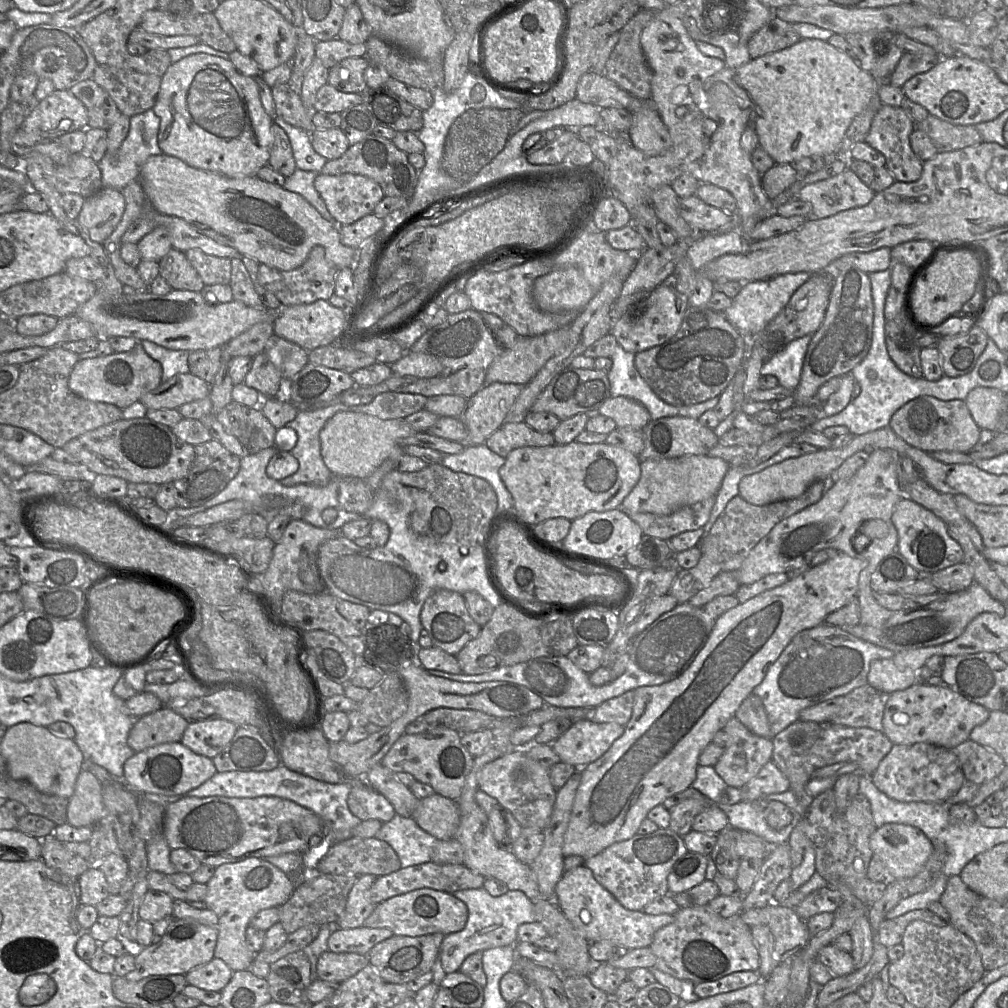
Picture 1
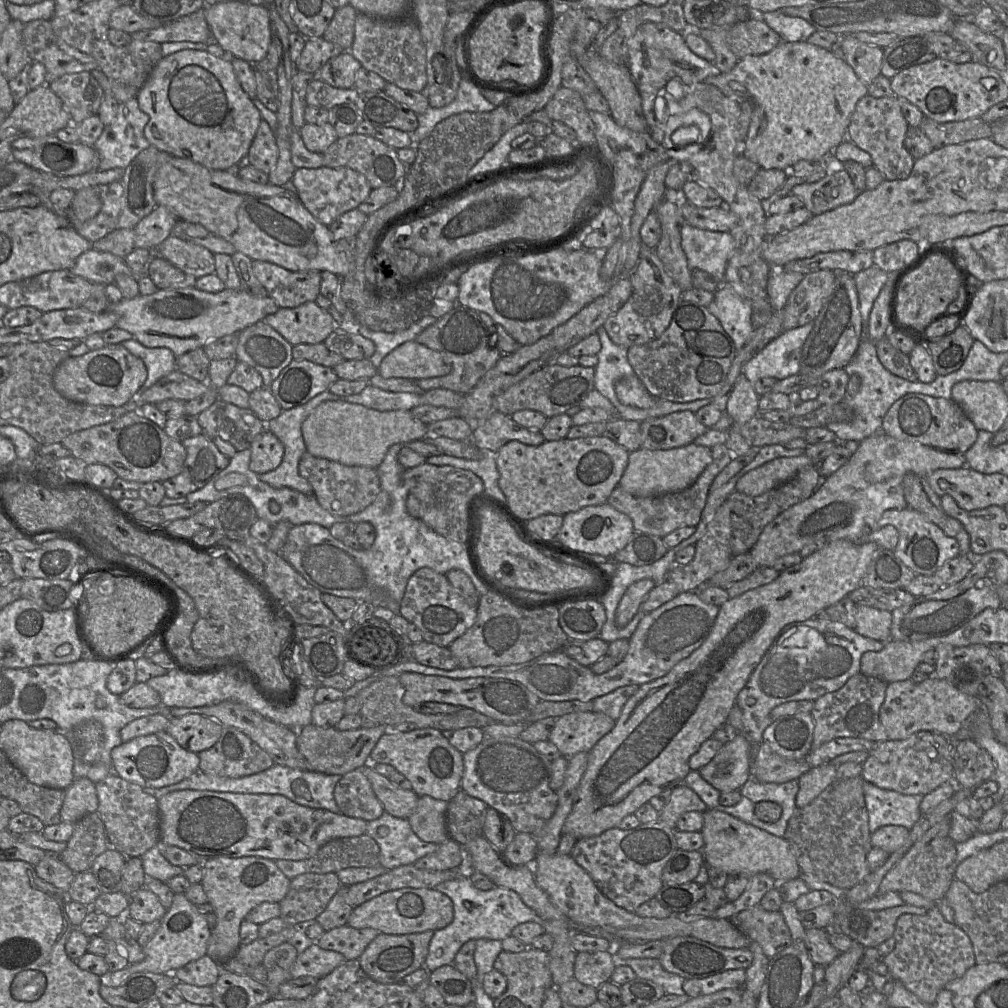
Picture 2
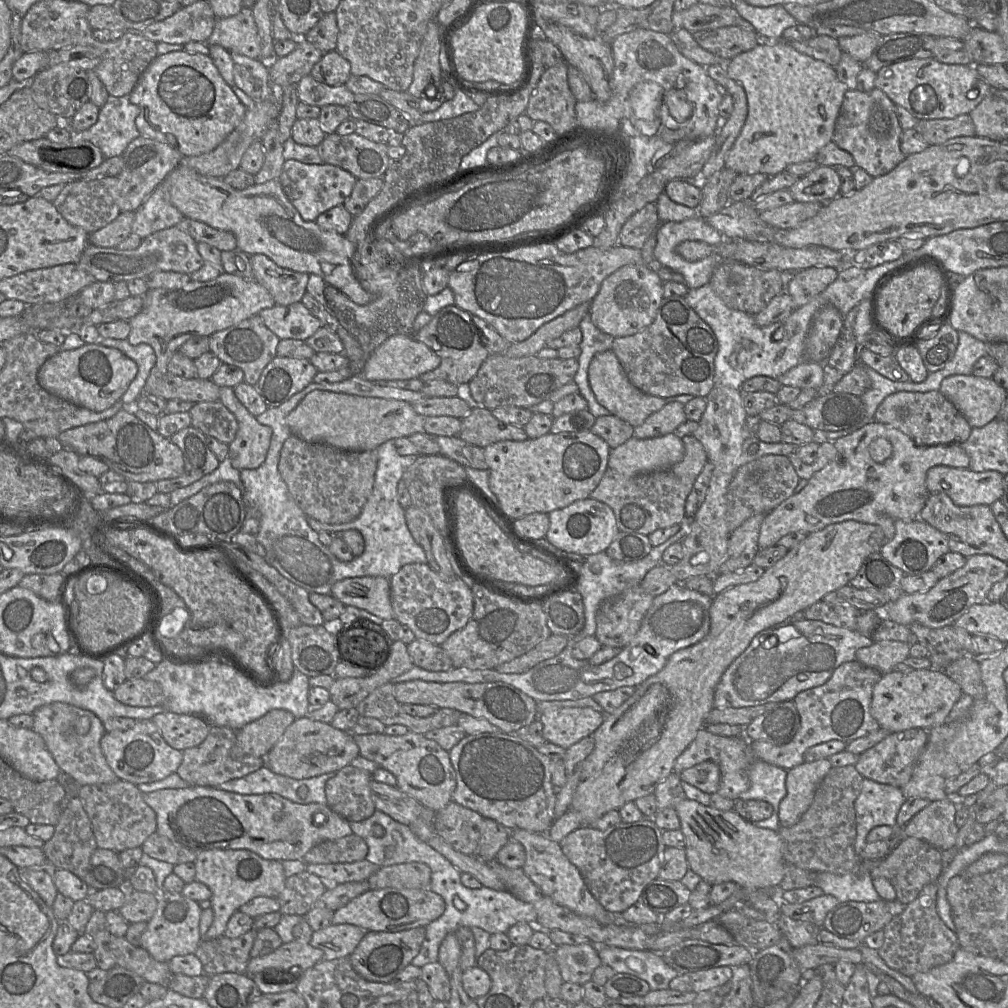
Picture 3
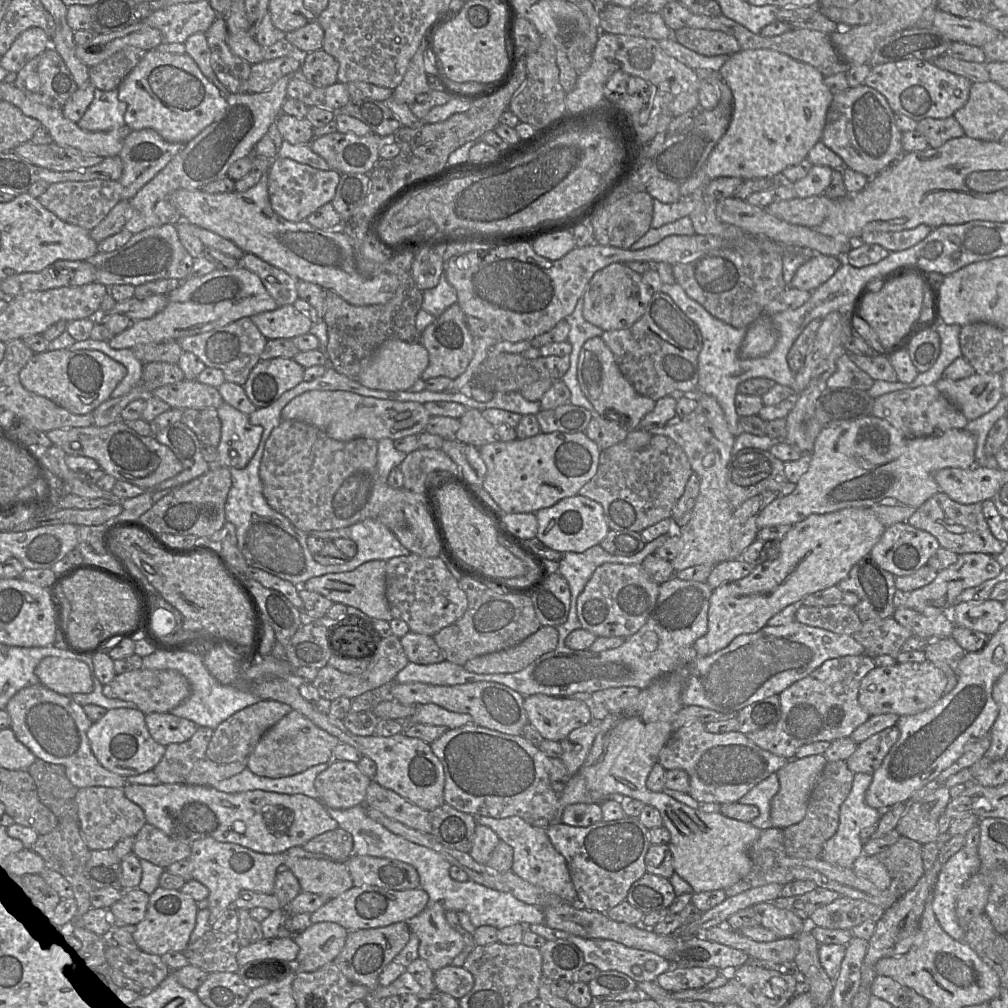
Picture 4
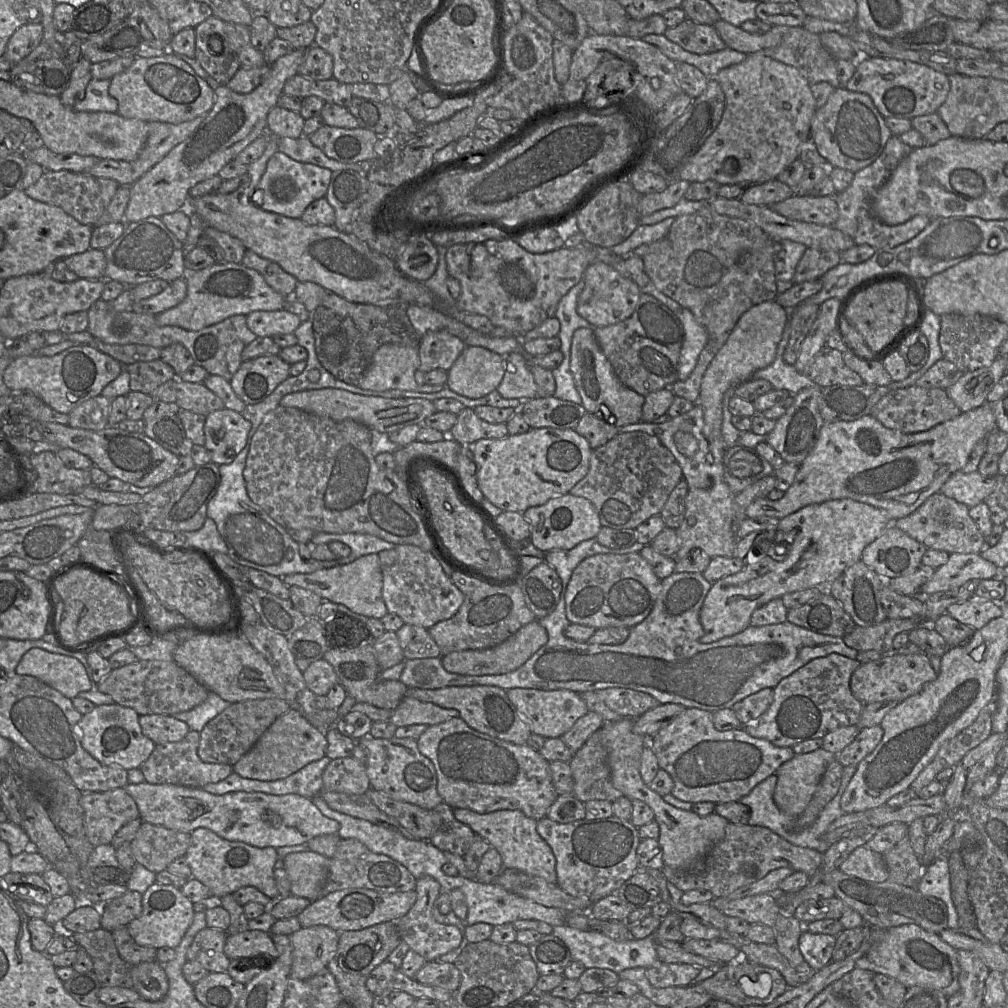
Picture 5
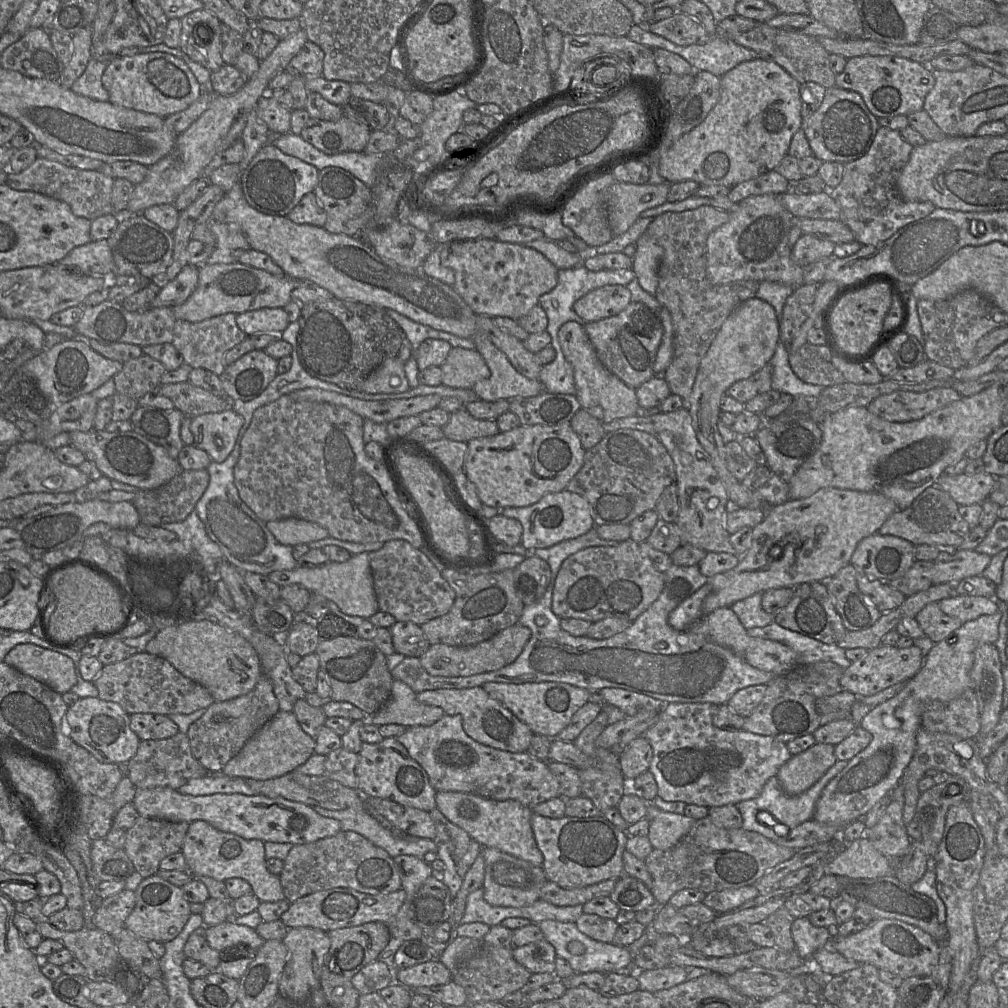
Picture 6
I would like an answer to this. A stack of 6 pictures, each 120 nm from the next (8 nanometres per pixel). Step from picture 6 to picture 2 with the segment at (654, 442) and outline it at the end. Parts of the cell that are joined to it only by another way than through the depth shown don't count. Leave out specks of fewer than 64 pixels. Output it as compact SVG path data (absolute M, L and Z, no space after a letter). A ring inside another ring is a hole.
M723 444L712 447L712 462L688 488L674 493L667 493L653 497L636 497L625 492L619 485L612 491L607 502L613 508L626 514L633 522L634 530L665 537L678 528L696 527L703 509L706 506L710 487L715 477L735 458L732 452Z

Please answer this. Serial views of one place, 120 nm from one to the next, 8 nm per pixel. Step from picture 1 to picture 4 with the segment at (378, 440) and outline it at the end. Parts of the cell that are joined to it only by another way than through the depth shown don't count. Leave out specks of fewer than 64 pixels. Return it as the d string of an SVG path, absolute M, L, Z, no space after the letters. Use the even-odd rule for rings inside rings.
M342 390L307 391L293 398L282 410L282 420L305 422L338 441L357 438L395 440L409 435L419 435L425 431L430 417L424 405L418 402L366 397Z

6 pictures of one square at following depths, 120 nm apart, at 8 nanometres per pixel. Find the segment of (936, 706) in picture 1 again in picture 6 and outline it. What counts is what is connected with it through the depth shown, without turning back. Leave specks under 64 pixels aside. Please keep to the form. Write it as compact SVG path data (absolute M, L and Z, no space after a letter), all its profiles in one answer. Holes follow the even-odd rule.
M880 645L868 650L862 658L853 661L844 669L840 679L841 687L857 696L857 698L872 696L898 683L906 683L921 669L924 656L921 650L913 645L908 648Z

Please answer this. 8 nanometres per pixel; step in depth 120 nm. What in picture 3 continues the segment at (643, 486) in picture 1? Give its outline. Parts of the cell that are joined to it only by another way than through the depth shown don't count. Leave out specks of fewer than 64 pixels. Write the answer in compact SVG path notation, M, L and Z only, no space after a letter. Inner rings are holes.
M674 433L649 439L633 436L611 449L608 468L626 477L663 471L682 461L684 453L683 440Z

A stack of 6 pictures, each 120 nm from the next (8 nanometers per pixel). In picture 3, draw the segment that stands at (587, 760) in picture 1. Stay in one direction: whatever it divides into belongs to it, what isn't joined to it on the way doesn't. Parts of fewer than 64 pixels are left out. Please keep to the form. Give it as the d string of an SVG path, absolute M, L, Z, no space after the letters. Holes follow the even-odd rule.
M548 708L538 714L546 742L564 749L592 736L605 715L592 708Z

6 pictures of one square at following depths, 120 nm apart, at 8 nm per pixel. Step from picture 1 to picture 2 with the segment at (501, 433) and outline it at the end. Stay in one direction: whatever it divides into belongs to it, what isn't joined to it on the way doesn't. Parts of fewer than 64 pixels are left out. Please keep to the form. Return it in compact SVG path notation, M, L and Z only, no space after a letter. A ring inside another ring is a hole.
M500 412L491 413L484 421L473 426L471 442L480 450L497 452L509 441L539 446L546 440L540 431L524 428L510 415Z

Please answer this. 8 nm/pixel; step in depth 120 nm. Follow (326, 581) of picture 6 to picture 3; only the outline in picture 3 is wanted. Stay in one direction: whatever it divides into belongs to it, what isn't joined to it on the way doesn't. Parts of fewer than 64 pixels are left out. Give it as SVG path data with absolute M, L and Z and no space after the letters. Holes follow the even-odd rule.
M382 576L345 578L336 582L330 595L345 606L363 609L383 619L394 619L389 579Z

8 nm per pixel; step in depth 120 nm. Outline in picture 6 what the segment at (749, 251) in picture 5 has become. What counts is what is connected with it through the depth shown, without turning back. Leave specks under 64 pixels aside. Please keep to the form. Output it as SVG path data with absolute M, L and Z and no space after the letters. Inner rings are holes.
M704 205L693 210L655 216L646 231L664 250L655 297L669 311L673 324L673 359L662 377L671 393L685 402L692 393L701 360L723 323L738 305L756 297L760 285L755 280L714 284L707 277L707 239L728 220L729 212Z

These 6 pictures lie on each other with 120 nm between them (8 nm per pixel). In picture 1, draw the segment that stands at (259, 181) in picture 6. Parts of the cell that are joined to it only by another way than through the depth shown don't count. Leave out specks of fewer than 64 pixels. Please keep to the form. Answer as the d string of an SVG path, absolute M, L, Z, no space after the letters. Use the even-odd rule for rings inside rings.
M318 173L314 186L336 223L342 225L354 223L371 214L385 196L375 181L352 173Z

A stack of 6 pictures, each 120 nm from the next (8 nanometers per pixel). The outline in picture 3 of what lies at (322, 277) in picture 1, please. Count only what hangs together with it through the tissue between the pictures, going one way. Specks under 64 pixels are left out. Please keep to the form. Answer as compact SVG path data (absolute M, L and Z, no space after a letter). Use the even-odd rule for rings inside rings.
M264 254L250 256L255 281L273 297L276 305L300 302L306 293L309 274L279 267Z

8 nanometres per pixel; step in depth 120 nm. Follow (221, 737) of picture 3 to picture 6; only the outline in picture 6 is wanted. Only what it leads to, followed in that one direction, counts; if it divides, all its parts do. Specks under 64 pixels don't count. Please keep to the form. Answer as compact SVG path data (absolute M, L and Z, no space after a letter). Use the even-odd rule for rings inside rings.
M186 733L160 740L141 740L136 754L128 762L128 777L136 789L169 787L178 789L189 780L209 775L209 771L193 756Z

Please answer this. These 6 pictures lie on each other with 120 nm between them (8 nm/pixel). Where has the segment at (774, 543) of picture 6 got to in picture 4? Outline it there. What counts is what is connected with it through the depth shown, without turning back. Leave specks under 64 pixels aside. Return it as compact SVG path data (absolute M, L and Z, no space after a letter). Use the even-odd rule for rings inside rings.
M847 508L826 514L813 514L793 525L786 536L778 541L779 554L776 559L754 566L752 572L745 578L725 583L712 590L707 633L693 644L698 655L708 656L724 649L737 636L755 633L767 626L768 620L785 607L791 604L799 605L805 596L837 586L848 576L857 562L869 556L872 548L881 539L885 528L872 511L864 508Z

